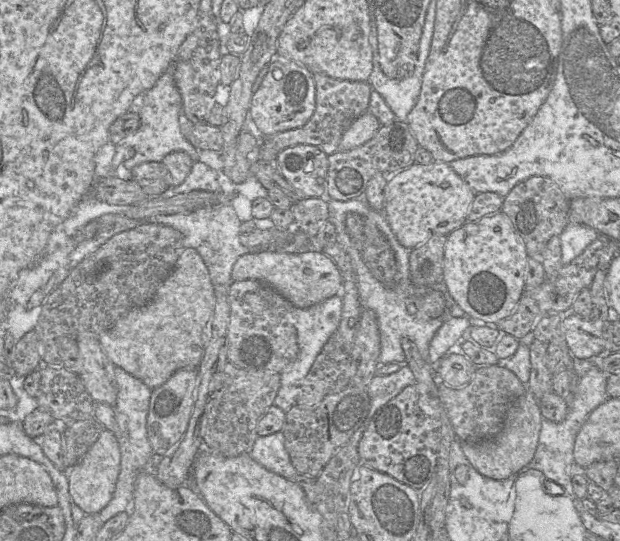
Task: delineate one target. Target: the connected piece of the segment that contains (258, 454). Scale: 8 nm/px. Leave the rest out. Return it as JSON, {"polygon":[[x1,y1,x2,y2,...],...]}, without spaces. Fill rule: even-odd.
{"polygon":[[281,431,266,436,258,436,249,454,258,464,284,478,292,478,297,473,284,445]]}

